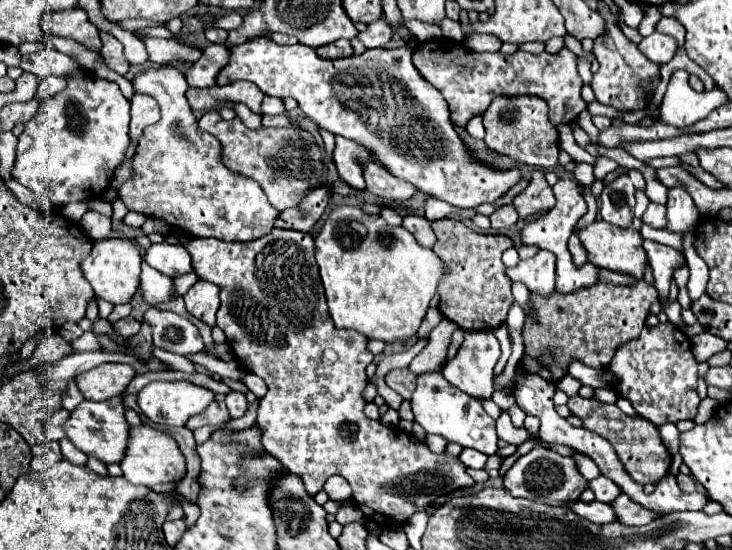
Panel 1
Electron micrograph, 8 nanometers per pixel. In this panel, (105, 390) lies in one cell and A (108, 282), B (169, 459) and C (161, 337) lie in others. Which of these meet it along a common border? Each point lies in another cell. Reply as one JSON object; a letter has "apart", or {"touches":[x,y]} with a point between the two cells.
{"A":"apart","B":"apart","C":"apart"}

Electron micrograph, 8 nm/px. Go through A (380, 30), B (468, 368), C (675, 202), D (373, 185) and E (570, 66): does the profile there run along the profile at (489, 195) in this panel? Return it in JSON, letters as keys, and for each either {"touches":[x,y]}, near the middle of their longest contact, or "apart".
{"A":{"touches":[376,47]},"B":"apart","C":"apart","D":{"touches":[394,174]},"E":{"touches":[433,86]}}

